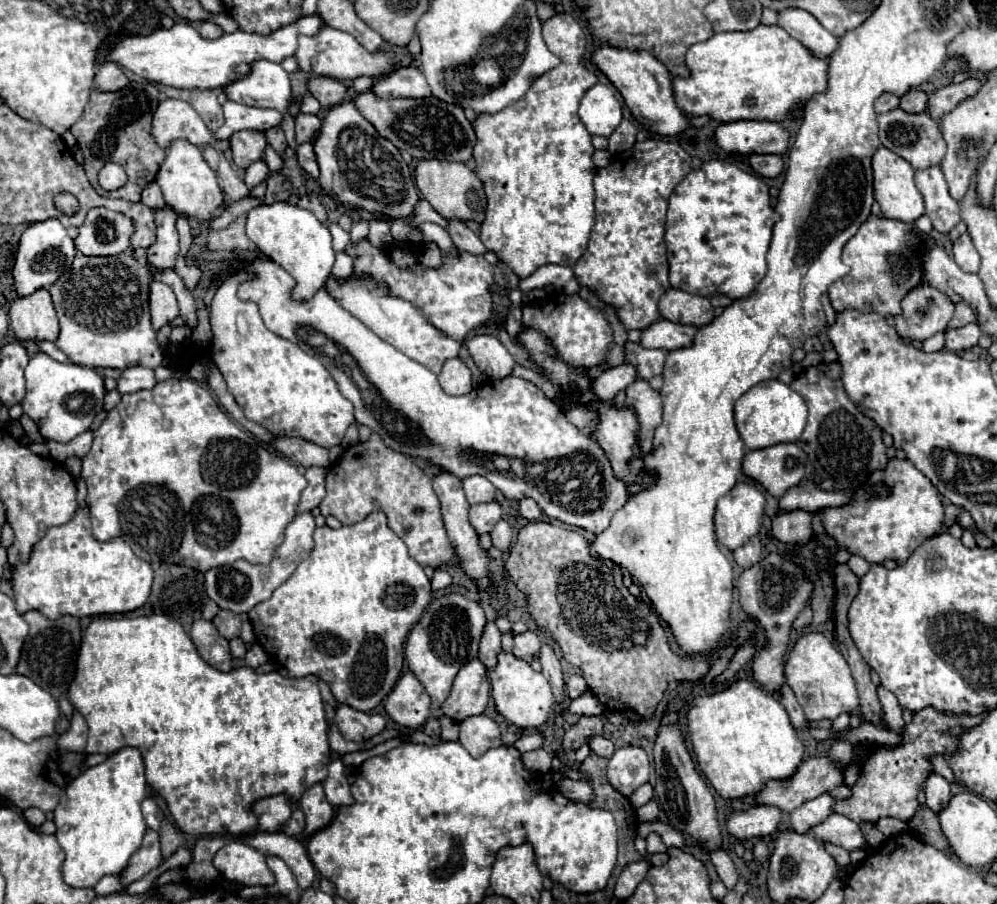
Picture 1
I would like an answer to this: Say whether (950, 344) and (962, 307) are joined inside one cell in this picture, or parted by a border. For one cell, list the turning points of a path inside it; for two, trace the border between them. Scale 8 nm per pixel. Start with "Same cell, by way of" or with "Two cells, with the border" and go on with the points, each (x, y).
Two cells, with the border (948, 329), (962, 328), (967, 324), (977, 323)

